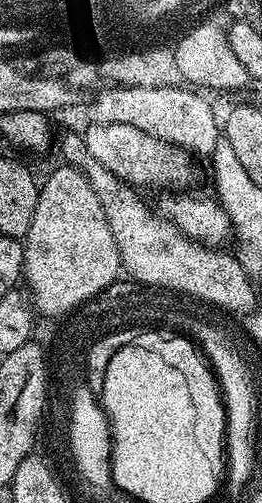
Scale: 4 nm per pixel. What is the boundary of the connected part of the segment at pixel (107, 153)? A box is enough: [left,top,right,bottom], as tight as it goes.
[83,124,194,188]

